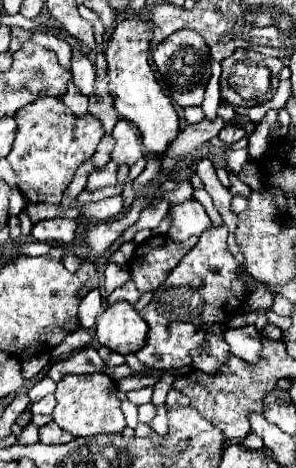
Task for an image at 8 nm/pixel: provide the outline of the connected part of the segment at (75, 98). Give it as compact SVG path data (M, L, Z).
M73 80L69 82L69 90L67 90L67 94L63 96L63 102L65 102L65 106L69 106L77 116L81 116L81 114L87 112L87 98L85 98L85 94L81 94L81 90L77 90L77 86L73 84Z

